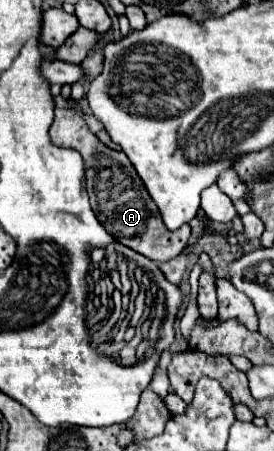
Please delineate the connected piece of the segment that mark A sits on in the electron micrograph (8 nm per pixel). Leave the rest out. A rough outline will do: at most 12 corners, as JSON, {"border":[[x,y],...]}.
{"border":[[56,107],[48,133],[86,167],[92,211],[116,241],[158,263],[190,239],[160,221],[122,151]]}

